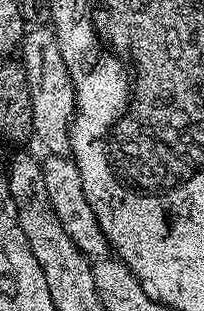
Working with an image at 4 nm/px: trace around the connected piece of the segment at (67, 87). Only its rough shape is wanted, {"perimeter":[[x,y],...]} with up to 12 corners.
{"perimeter":[[49,26],[27,30],[20,64],[33,138],[70,155],[74,86]]}

